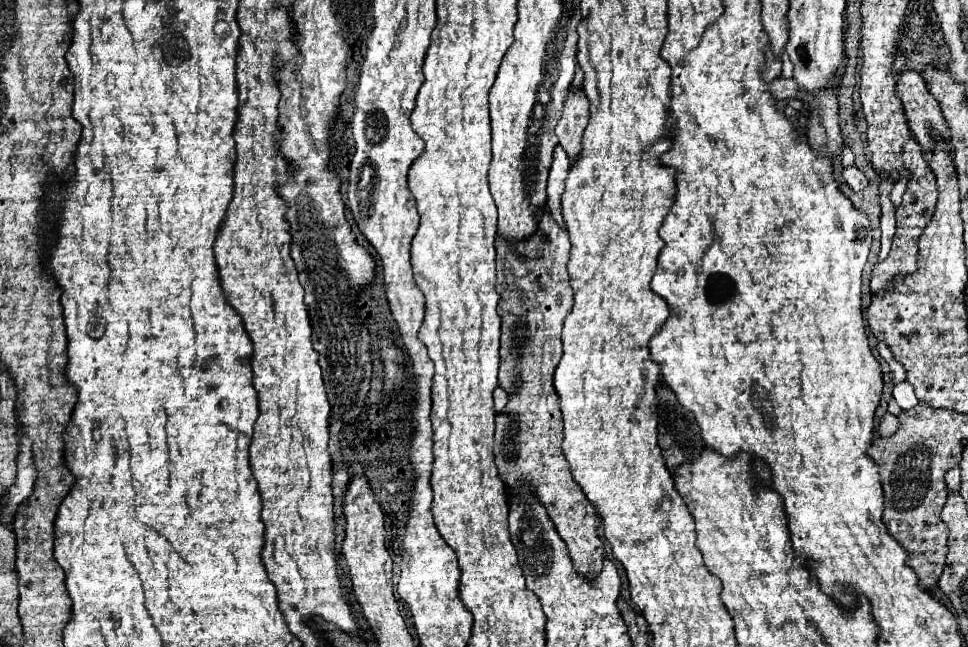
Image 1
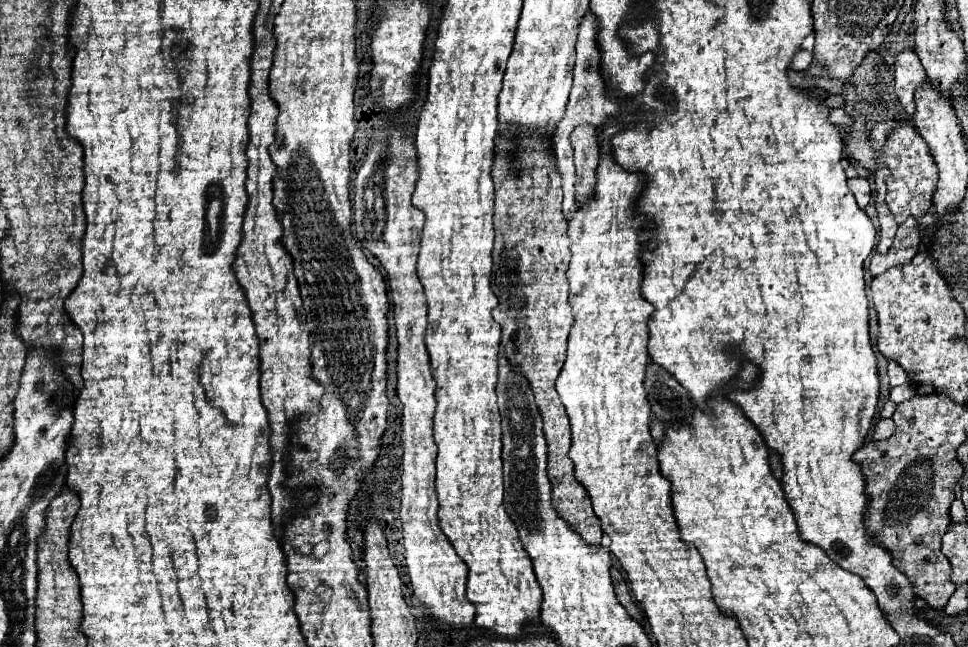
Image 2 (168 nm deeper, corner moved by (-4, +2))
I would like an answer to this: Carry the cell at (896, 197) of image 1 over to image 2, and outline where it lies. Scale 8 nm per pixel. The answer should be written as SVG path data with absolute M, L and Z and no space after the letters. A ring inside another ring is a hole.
M832 109L830 113L830 121L834 125L844 127L844 131L848 133L848 141L844 147L844 157L854 163L854 165L862 165L864 169L876 171L878 167L888 167L890 169L890 177L886 179L886 203L896 219L896 223L904 223L908 217L920 219L922 215L928 213L928 209L932 207L932 195L936 191L936 183L938 183L938 169L936 163L928 151L926 141L918 135L918 131L914 129L914 125L908 119L902 119L896 123L896 127L892 129L892 133L886 137L886 143L882 145L882 149L876 149L870 145L868 141L868 133L866 133L866 121L862 117L850 117L846 115L846 111L842 109Z

